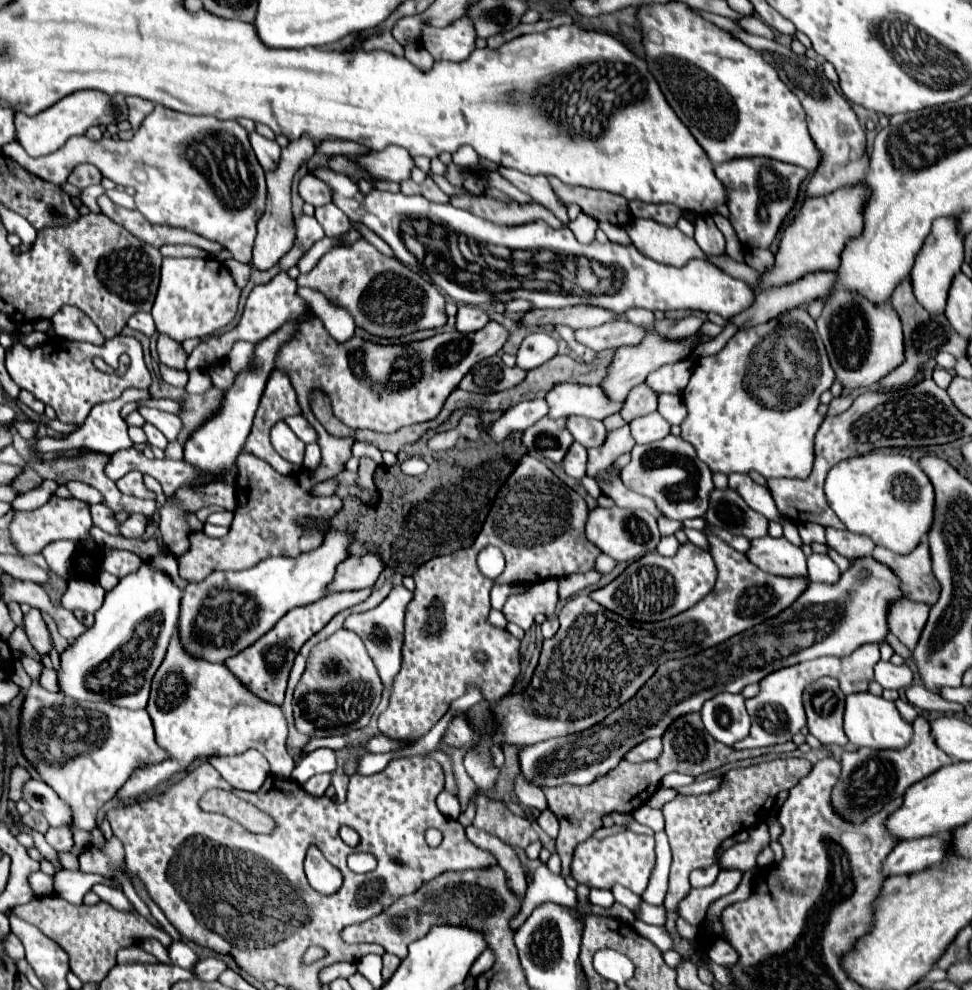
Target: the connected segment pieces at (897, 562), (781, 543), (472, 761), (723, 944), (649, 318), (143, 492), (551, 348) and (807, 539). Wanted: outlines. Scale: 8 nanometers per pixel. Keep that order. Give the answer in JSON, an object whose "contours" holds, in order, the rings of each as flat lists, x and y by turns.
{"contours":[[[922,542,908,556,898,556,892,554,888,548,878,546,874,548,872,558,882,562,884,566,890,566,890,570,898,574,902,598,912,602,926,602,928,606,936,604,940,596,940,584,932,574,928,542]],[[756,538,752,540,752,548,746,556,752,564,768,574,786,578,808,578,804,552,798,546,790,544,786,538]],[[484,740,478,750,482,754,480,758,478,758,478,752,476,750,464,756,464,768,470,774,470,778,476,782,476,786,486,790,486,788,494,786,500,769,490,766,490,742,488,740]],[[714,940,710,946,708,946,708,958,724,968,728,966,734,966,734,962,738,962,738,952,728,946,726,940]],[[630,308,626,311,625,317,632,323,642,326,642,328,646,330,646,336,644,336,644,340,642,340,638,346,622,346,622,348,616,348,614,360,612,360,612,364,608,366,608,376,606,376,604,382,600,384,600,386,606,390,606,394,608,394,612,400,616,400,616,402,626,400,626,394,628,394,634,386,642,384,650,372,658,370,658,368,664,366,664,364,674,364,674,362,686,360,686,358,694,352,694,348,698,346,698,342,700,342,700,338,702,338,702,332,698,332,698,334,686,338,686,340,668,340,668,338,662,338,662,336,656,332,656,328,654,328,654,320,656,320,656,318,654,318,654,312,650,312,650,310,644,308]],[[140,472,126,474,124,478,120,478,120,480,116,482,116,486,118,486,124,494,132,494,132,496,138,496,138,498,156,500,156,494,144,486,144,480,142,480,142,474,140,474]],[[536,332,536,334,530,334,518,354,516,354,516,366,522,368,524,372,532,370,532,368,538,368,540,364,548,362,552,356,556,356,558,352,558,344,552,336,548,334,542,334,542,332]],[[798,524,798,530,800,530,804,544,812,544,812,542,826,544,826,534,824,534,822,526,818,526,818,524]]]}

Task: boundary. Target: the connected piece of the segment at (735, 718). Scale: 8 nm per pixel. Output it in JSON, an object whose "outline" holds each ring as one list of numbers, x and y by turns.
{"outline":[[718,694,702,708,704,728,714,740,732,746,750,732,750,716,744,708,742,694]]}

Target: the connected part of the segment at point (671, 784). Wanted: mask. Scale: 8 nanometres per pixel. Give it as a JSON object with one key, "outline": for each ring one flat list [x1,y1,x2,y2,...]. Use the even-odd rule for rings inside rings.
{"outline":[[673,772,666,775,661,782,661,787,664,788,675,788,682,785,691,784,694,781,694,778,689,776]]}

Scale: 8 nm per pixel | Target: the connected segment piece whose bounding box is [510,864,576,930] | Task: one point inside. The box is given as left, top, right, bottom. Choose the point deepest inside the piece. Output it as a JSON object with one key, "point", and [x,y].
{"point":[546,886]}

